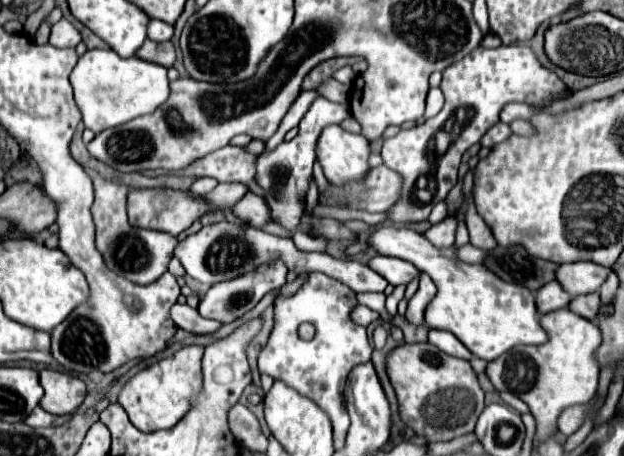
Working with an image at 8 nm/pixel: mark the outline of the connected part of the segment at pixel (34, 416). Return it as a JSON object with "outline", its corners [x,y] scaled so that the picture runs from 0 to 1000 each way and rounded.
{"outline":[[[59,893],[59,897],[40,919],[40,928],[50,932],[50,936],[85,936],[88,919],[91,919],[88,910],[79,910],[79,906],[72,906],[66,893]]]}

